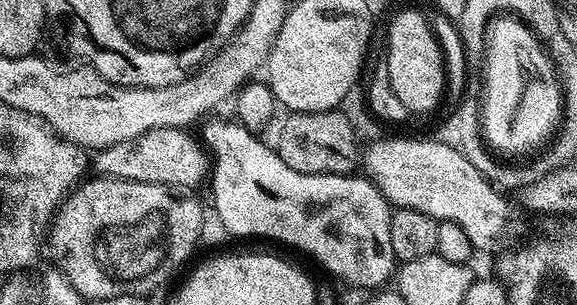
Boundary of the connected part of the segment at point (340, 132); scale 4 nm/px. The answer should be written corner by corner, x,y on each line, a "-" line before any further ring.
334,109
324,113
306,113
294,111
286,114
281,124
278,122
277,155
291,169
308,175
348,175
359,163
359,147
353,136
353,127
341,116
340,110

